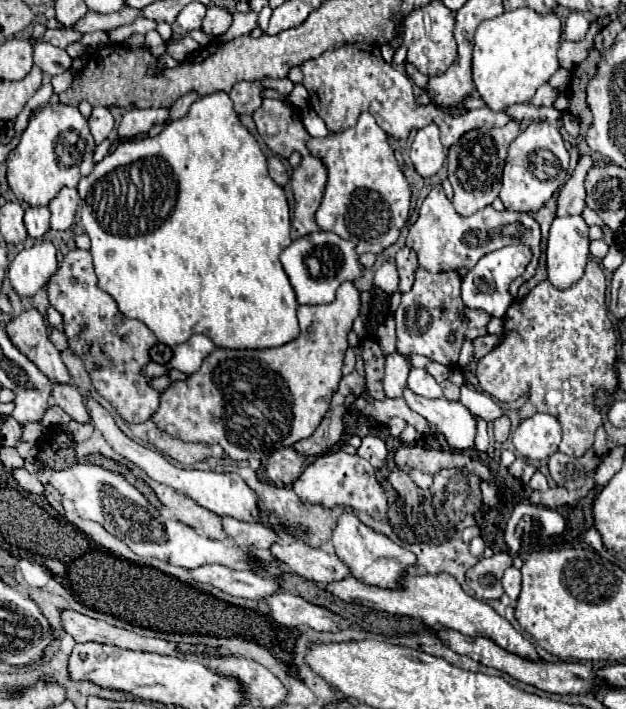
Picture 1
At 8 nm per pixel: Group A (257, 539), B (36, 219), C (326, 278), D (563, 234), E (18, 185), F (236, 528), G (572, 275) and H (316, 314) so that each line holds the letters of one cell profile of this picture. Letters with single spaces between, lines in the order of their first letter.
A F
B
C
D G
E
H

